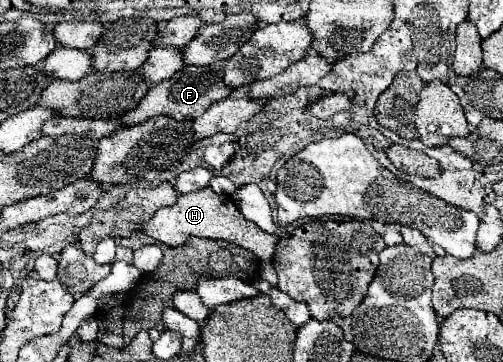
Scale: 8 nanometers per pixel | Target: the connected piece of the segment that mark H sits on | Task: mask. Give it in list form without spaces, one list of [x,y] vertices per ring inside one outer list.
[[[210,187],[188,193],[188,195],[180,195],[178,201],[172,207],[162,207],[158,209],[152,219],[142,227],[142,231],[146,235],[150,235],[152,239],[170,245],[170,247],[178,247],[184,245],[190,237],[202,237],[202,239],[226,239],[234,245],[240,245],[246,251],[252,251],[260,261],[272,261],[278,237],[264,233],[262,229],[258,229],[256,225],[252,225],[250,221],[246,221],[242,217],[242,213],[238,213],[234,201],[228,195],[216,195]]]

